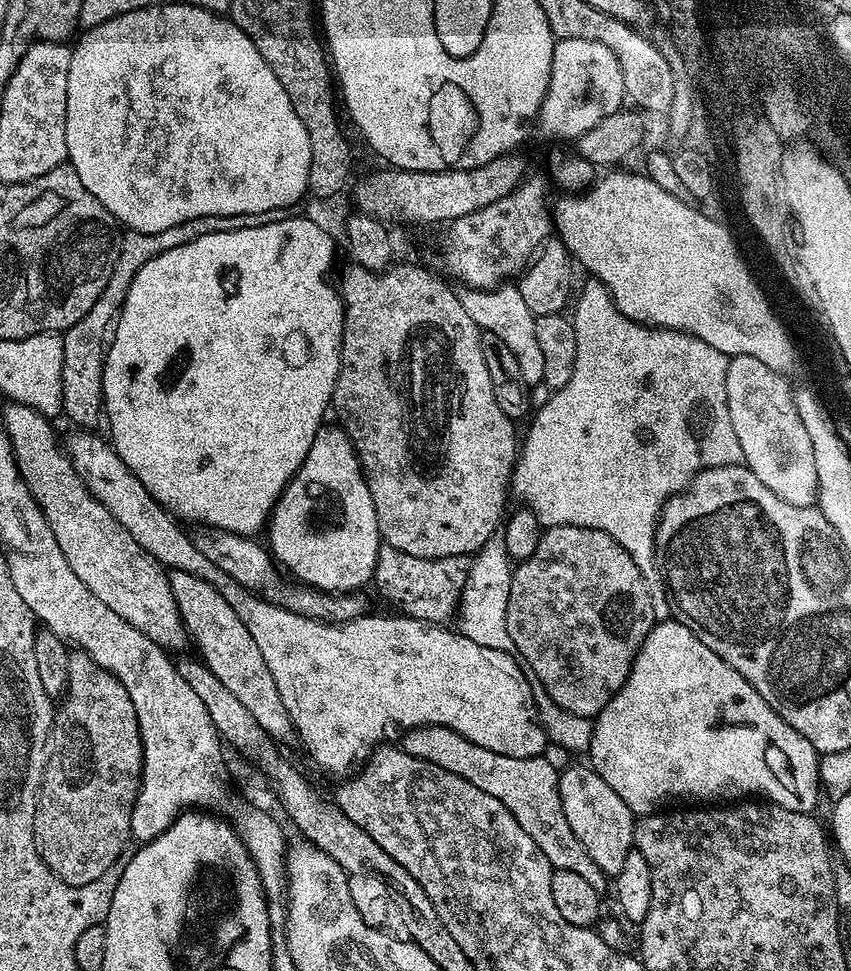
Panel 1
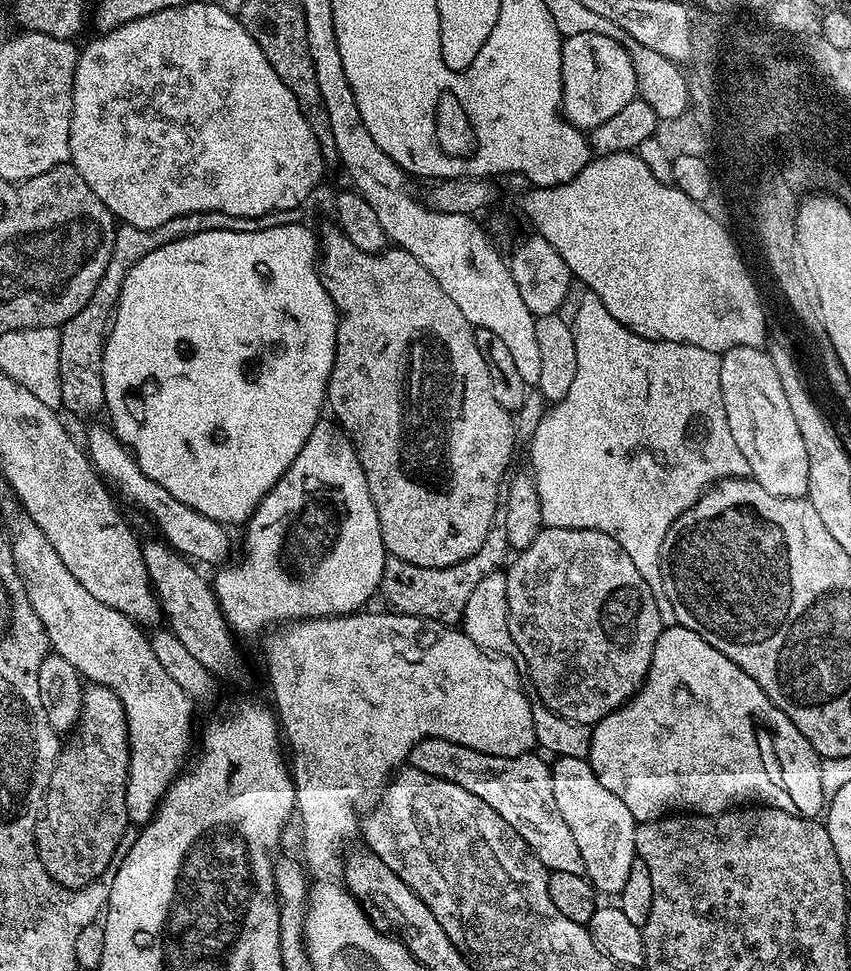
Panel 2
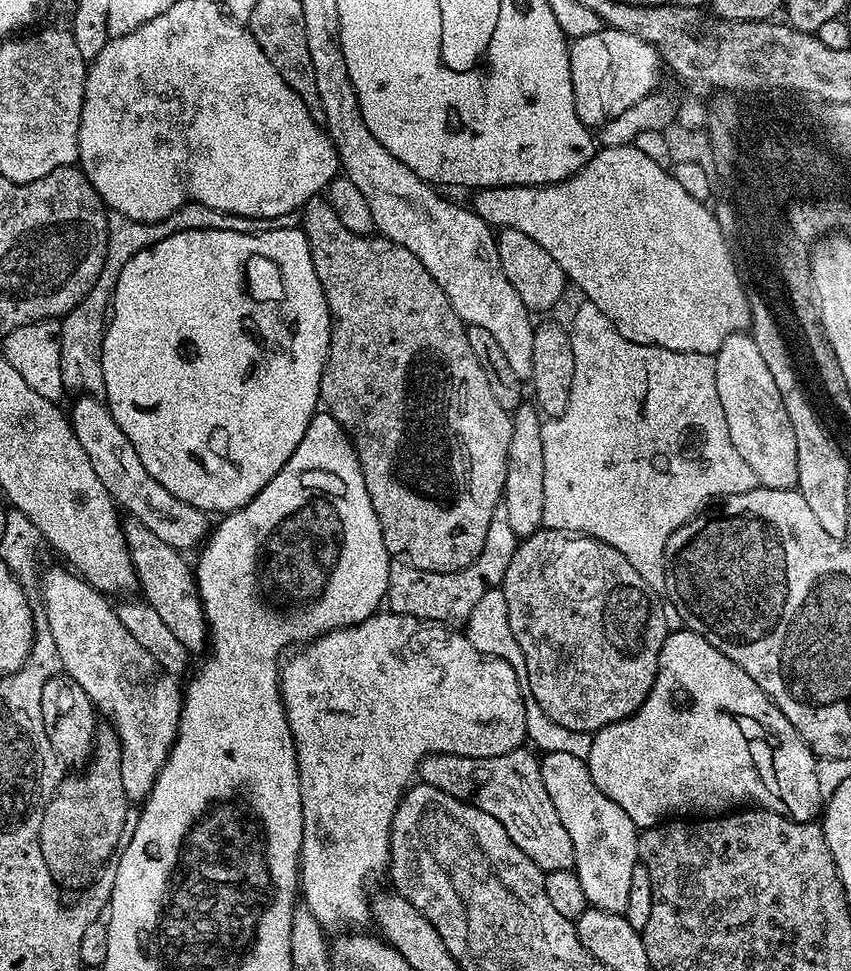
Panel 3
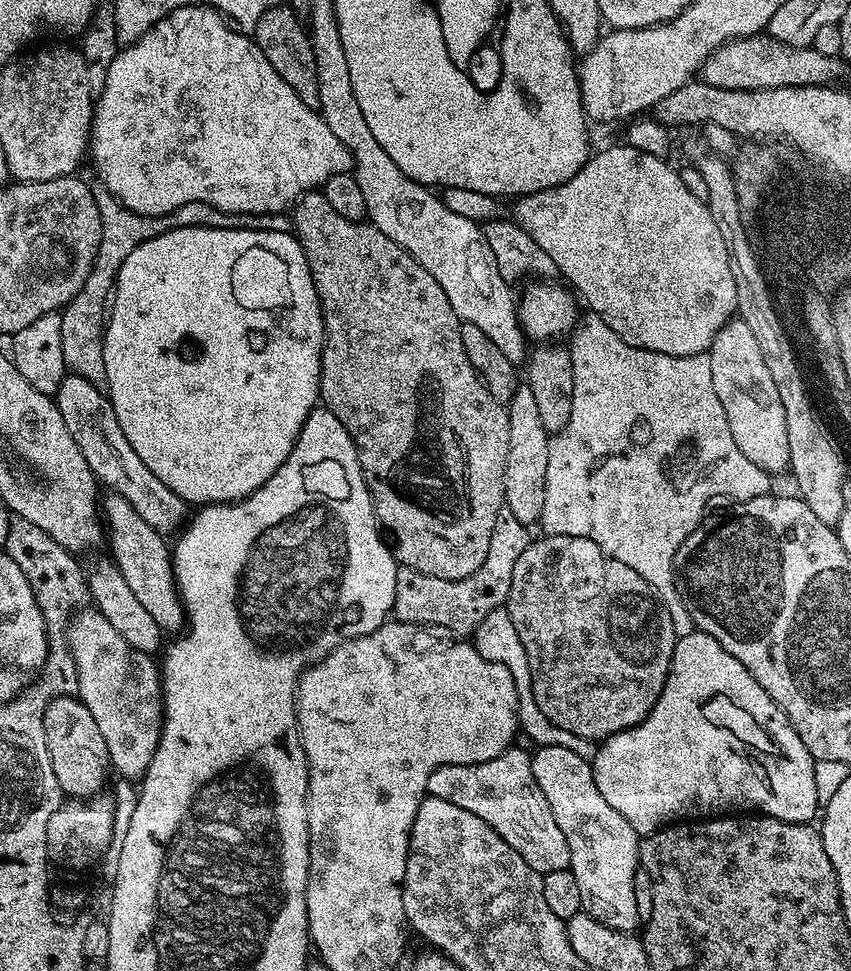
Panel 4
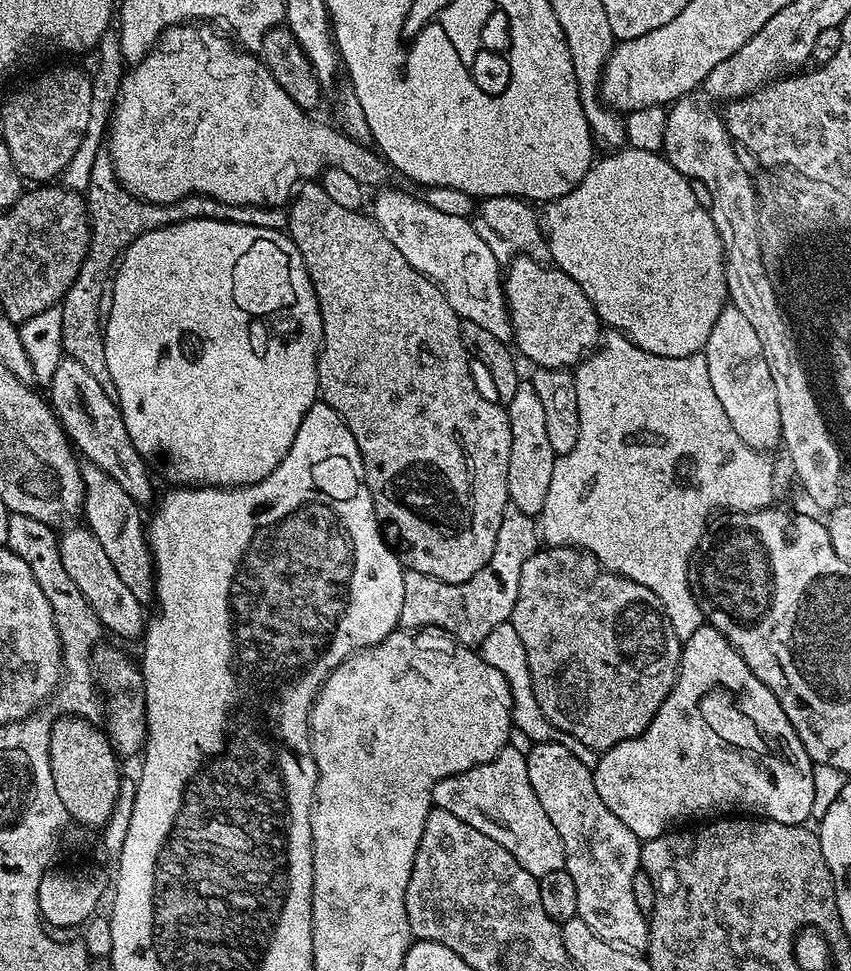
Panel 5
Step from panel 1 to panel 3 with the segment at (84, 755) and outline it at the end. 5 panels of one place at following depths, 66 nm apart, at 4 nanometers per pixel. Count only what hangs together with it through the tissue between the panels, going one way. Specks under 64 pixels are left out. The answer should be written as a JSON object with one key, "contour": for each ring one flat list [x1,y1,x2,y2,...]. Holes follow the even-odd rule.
{"contour":[[111,726,97,727,92,755,81,772,84,772,81,776,65,775,61,779,46,806,40,827,40,849,42,858,46,858,46,870,50,870,53,880,64,890,88,887,94,874,121,847,129,823,130,801,126,790,122,790,120,743]]}

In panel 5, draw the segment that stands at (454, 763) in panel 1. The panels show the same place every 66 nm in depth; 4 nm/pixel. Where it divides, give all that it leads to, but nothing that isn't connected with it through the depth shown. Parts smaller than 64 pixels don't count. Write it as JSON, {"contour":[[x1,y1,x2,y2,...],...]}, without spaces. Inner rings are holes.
{"contour":[[512,747,503,748,490,762,436,781,432,786,432,803,454,814,454,818,462,818,466,826,474,826,486,838,494,838,494,842,518,858,528,873,539,878,554,870,564,870,564,847,554,822,546,818,542,802,534,794,534,786,530,786,527,755]]}

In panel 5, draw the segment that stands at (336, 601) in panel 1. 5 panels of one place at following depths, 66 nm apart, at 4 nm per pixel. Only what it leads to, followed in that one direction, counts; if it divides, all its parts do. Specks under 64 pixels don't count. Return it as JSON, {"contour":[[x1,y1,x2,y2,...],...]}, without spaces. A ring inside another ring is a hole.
{"contour":[[65,358,58,362,58,370,54,370,54,378,52,383,47,385,46,392,64,432,78,449,79,455,87,463,98,466,98,470,106,470,106,474,110,474,110,478,114,478,114,482,118,482,118,486,122,486,122,490,126,490,126,494,130,494,130,498,134,498,136,504,151,505,153,503,152,480,148,477,149,469,138,454,138,450,134,450,130,442,130,434,126,434,126,422,120,413,120,406,110,395,109,389,103,388,78,362]]}

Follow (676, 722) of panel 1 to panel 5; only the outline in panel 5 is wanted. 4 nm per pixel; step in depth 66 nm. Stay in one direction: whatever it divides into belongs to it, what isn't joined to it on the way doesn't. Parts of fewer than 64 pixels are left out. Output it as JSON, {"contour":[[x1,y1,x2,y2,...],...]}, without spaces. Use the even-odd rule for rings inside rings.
{"contour":[[705,622,698,630,694,630,694,634,690,634,688,640,683,641,676,685,670,690,666,702,662,702,658,714,654,714,650,726,646,726,646,730,641,736,635,736,626,742,618,742,618,746,614,746,609,752,599,753,596,766,592,769,592,777,594,778,594,790,598,790,598,798,602,798,602,802,606,802,610,814,614,814,614,818,620,819,626,825,626,830,630,830,643,842,658,838,664,832,669,831,675,825,672,823,682,819,683,816,712,818,717,814,747,814,752,818,763,818,783,824,804,824,812,816,812,807,814,806,813,767,812,759,806,754,806,750,802,746,790,718,786,718,778,698,774,698,774,694,757,678,754,670,750,670,750,666,746,666,739,650,717,628]]}

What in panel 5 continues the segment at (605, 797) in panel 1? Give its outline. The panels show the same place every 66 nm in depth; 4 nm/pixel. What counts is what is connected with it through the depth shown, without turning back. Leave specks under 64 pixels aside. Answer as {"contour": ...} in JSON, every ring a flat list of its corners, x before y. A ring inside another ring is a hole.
{"contour":[[546,742,533,743,532,749,527,749,526,770,530,774,530,786,534,786,534,794,538,794,538,802,542,802,542,810,546,810,546,818,554,822,554,830,558,830,558,838,562,838,564,847,564,871,574,878,574,887,578,889,577,917,590,926,590,930,621,949,644,950,648,946,649,917,634,902,634,874,641,871,640,845,638,839,626,825,598,798,598,790,594,790,592,769,582,766,566,746]]}

